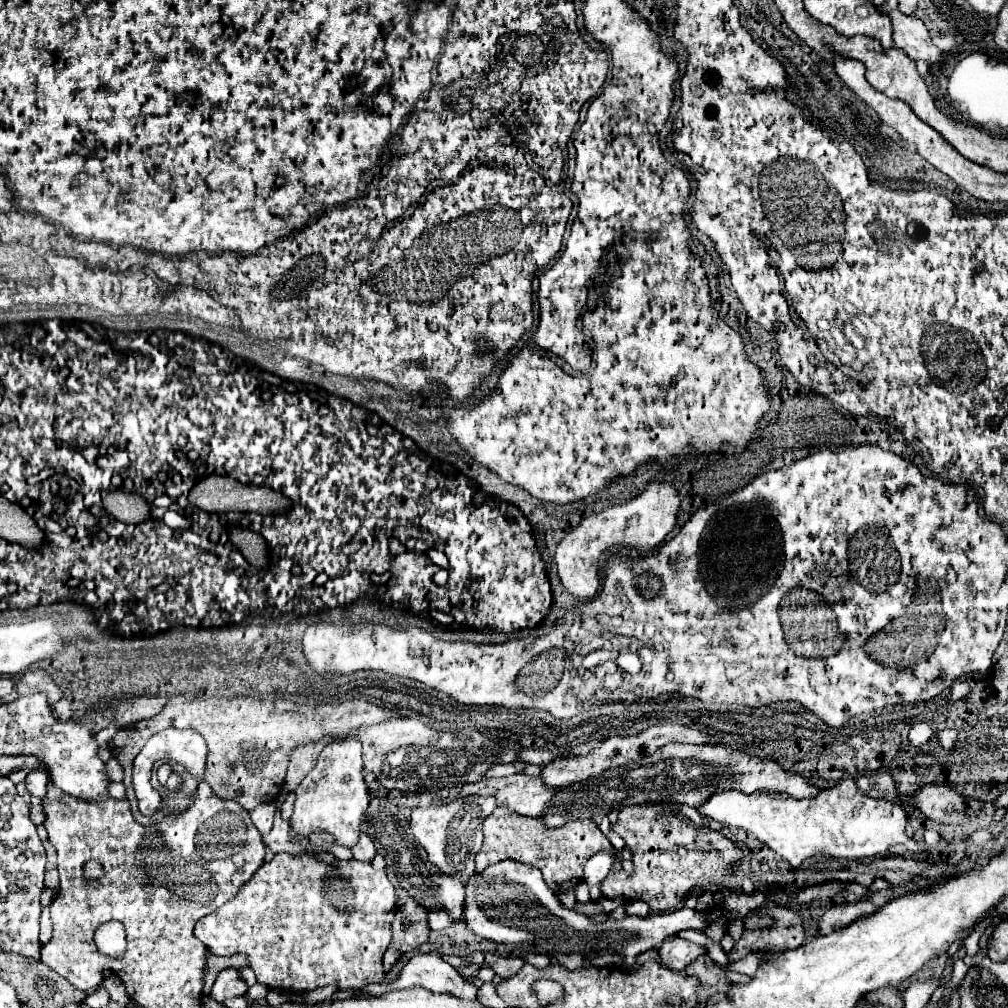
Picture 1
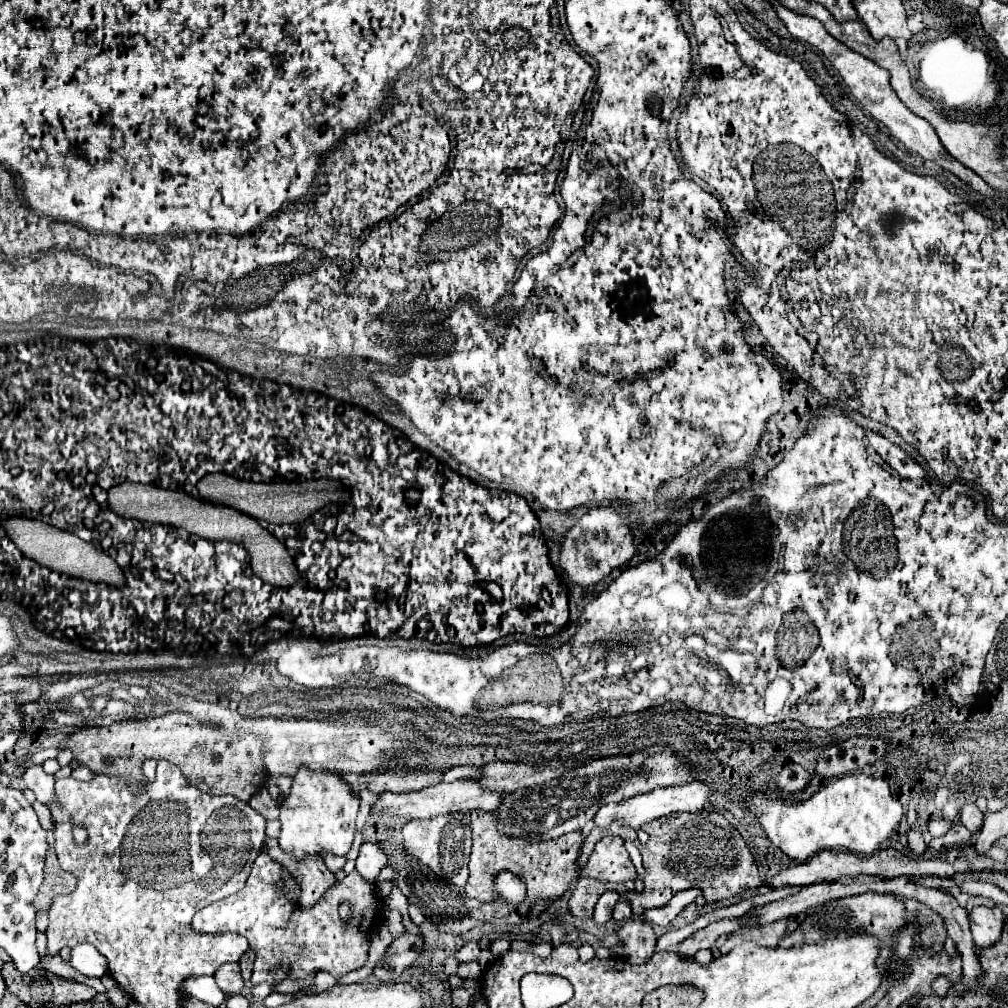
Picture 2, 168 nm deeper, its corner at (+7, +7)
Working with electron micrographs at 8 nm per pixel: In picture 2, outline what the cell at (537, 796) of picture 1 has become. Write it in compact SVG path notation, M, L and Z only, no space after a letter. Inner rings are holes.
M454 781L454 783L438 783L432 787L426 787L416 793L382 793L376 803L372 805L372 821L370 825L392 825L392 827L402 827L412 819L434 819L438 815L448 815L448 813L466 813L466 811L494 811L498 807L498 799L502 795L490 795L488 791L482 791L474 781Z

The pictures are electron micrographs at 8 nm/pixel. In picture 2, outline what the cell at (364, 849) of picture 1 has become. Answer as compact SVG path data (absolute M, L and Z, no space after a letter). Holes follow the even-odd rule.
M364 843L360 847L360 855L356 859L356 871L370 883L370 885L376 885L378 883L378 875L380 871L386 867L388 863L388 857L386 853L374 845L374 843Z

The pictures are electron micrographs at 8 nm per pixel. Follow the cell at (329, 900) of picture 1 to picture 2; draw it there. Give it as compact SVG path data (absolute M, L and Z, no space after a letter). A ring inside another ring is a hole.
M260 853L252 865L246 887L194 915L194 929L214 935L228 931L244 935L250 949L256 951L252 983L306 979L316 971L328 971L334 979L340 979L346 973L360 969L368 957L368 931L378 917L378 895L370 883L364 883L364 879L352 871L342 883L338 883L338 887L334 887L334 891L330 891L330 895L326 895L326 901L310 911L302 911L274 889L274 883L280 881L280 863L268 853ZM344 899L352 903L354 917L348 923L342 923L338 917L338 905Z

